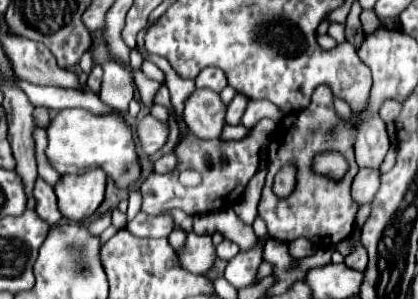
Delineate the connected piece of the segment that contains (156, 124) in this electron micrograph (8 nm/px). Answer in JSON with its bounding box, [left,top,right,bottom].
[125,112,169,154]

